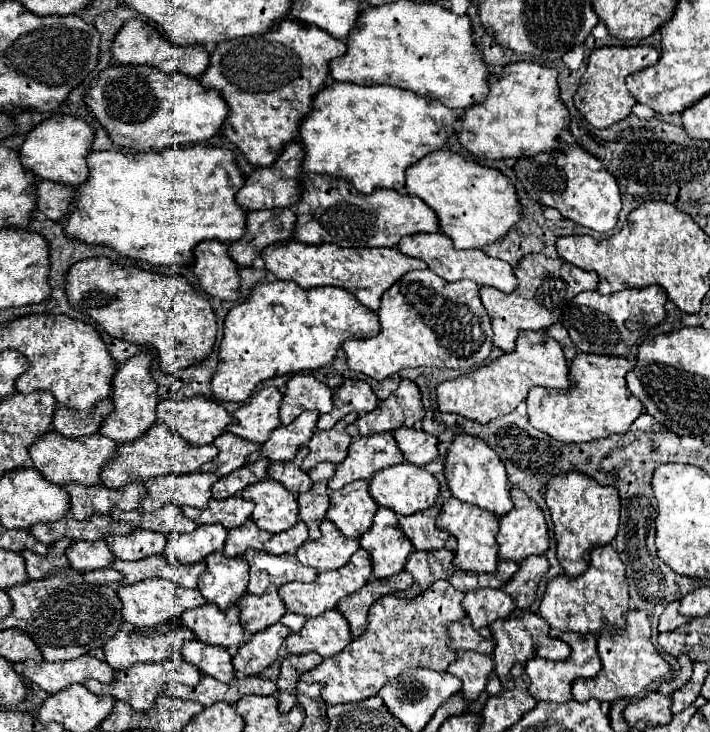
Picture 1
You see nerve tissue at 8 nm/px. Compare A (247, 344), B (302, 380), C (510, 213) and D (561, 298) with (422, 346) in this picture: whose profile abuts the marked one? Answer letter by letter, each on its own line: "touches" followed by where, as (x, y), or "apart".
A: touches (365, 337)
B: apart
C: apart
D: touches (487, 314)

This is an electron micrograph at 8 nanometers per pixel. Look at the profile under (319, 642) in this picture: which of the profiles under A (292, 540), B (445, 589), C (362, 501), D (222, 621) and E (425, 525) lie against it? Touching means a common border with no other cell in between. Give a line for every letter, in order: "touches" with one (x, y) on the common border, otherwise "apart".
A: apart
B: touches (339, 651)
C: apart
D: apart
E: apart

